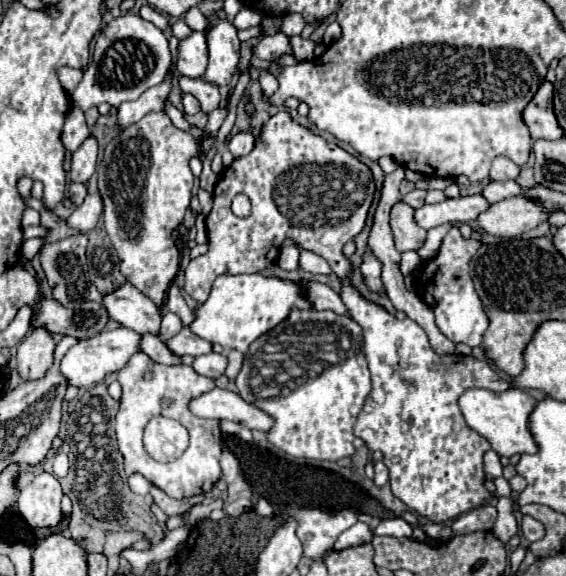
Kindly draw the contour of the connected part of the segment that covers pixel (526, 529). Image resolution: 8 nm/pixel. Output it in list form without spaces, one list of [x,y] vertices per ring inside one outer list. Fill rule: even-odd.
[[[524,515],[522,517],[522,533],[528,541],[538,541],[540,537],[544,537],[544,525],[540,521],[536,521],[534,517],[530,515]]]

